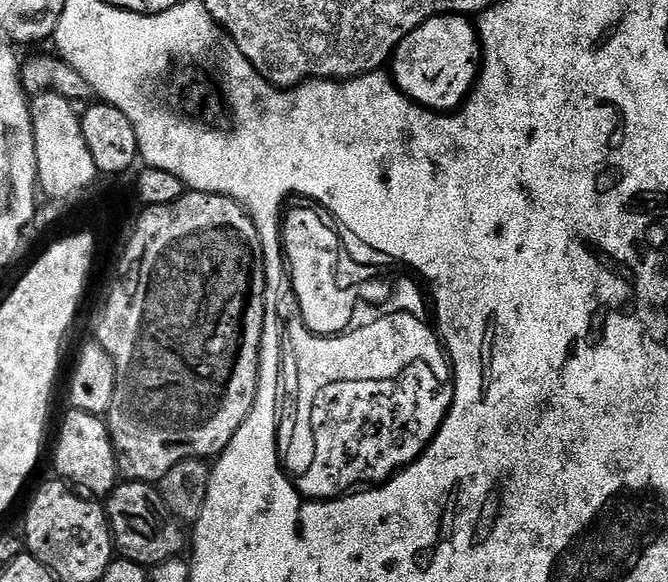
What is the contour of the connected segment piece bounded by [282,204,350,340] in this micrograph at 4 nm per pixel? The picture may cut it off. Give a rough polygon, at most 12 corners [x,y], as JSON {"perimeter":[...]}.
{"perimeter":[[291,205],[282,221],[287,271],[307,335],[322,340],[350,320],[306,270],[306,244],[330,236]]}

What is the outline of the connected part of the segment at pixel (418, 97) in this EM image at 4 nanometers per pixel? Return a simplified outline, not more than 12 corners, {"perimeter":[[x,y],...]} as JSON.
{"perimeter":[[464,14],[431,16],[390,75],[441,114],[467,101],[482,36]]}

